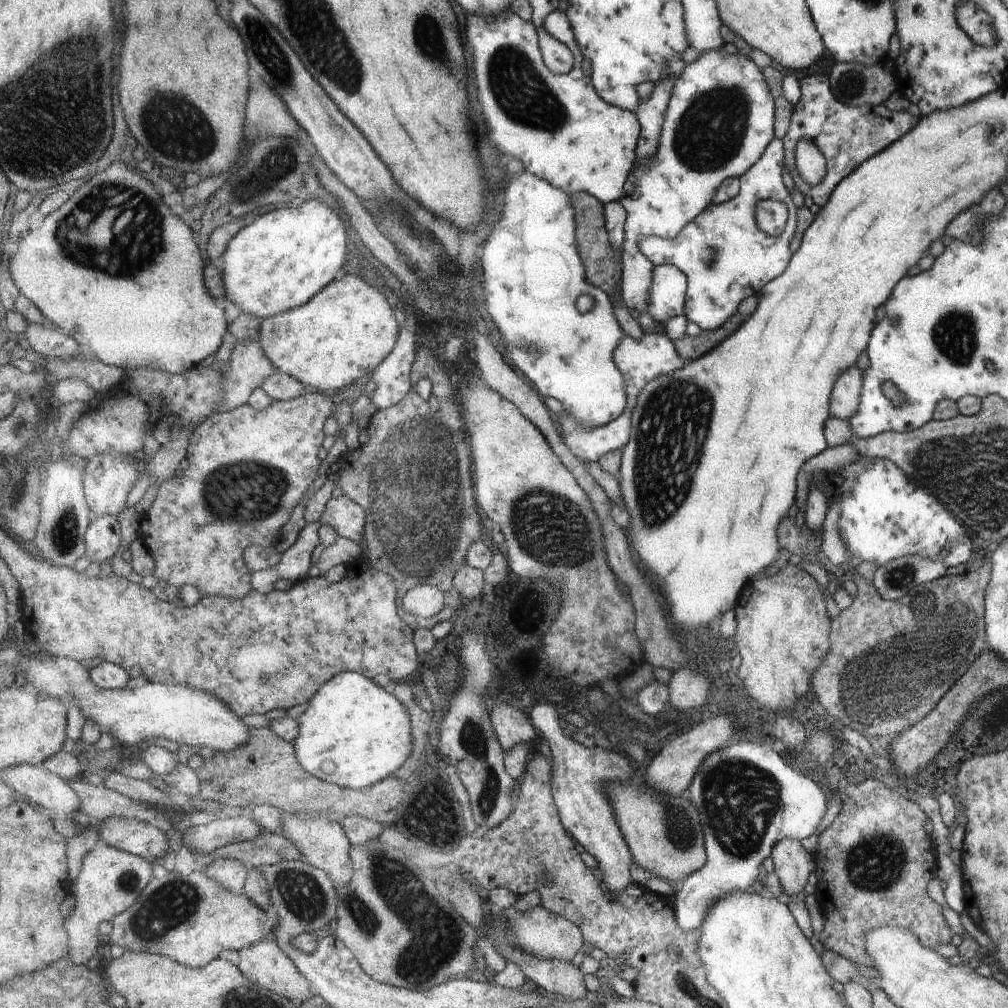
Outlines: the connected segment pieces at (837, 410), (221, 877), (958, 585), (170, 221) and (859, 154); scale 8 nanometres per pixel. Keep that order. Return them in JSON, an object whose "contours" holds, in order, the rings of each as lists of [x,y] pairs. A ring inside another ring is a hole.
{"contours":[[[[850,368],[846,370],[844,376],[840,376],[829,400],[829,411],[832,417],[848,422],[849,418],[856,414],[861,402],[862,385],[863,374],[858,368]]],[[[218,859],[207,867],[201,868],[211,879],[236,894],[245,894],[251,869],[242,861],[234,859]]],[[[986,558],[986,562],[978,571],[967,571],[961,575],[946,575],[934,579],[932,582],[914,587],[906,596],[900,600],[884,600],[878,591],[873,587],[872,580],[868,581],[854,572],[854,582],[857,586],[857,597],[850,608],[840,611],[835,620],[831,621],[831,631],[829,632],[829,641],[831,642],[829,653],[825,656],[817,672],[813,675],[814,694],[817,694],[818,702],[825,708],[827,714],[827,723],[832,727],[849,726],[868,737],[886,737],[894,736],[898,732],[902,733],[917,722],[920,722],[934,707],[940,699],[956,684],[956,680],[972,666],[972,662],[978,658],[978,654],[988,651],[988,643],[985,629],[985,590],[991,579],[991,561]]],[[[122,160],[114,162],[102,174],[92,176],[92,180],[88,180],[79,190],[63,207],[47,216],[39,229],[22,237],[17,251],[6,252],[4,263],[10,264],[11,274],[20,292],[56,327],[74,337],[81,345],[89,346],[107,365],[126,368],[152,364],[172,374],[182,374],[216,354],[222,348],[231,324],[226,320],[221,301],[215,299],[205,285],[208,264],[192,228],[168,208],[162,194],[148,178],[140,176]],[[66,230],[68,239],[74,241],[74,254],[66,250],[72,244],[62,240]]],[[[810,71],[800,81],[801,99],[793,106],[790,125],[783,142],[785,170],[790,173],[795,187],[803,196],[810,196],[814,203],[823,207],[832,194],[834,187],[853,170],[856,170],[867,158],[878,154],[903,134],[912,130],[921,116],[909,114],[905,110],[892,111],[886,104],[872,106],[848,106],[840,102],[832,92],[829,80],[824,72]],[[797,139],[811,140],[813,145],[824,155],[827,166],[822,180],[812,187],[802,180],[795,167],[795,146]]]]}

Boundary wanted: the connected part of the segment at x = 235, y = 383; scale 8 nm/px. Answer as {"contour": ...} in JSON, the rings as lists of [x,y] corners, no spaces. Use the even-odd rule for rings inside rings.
{"contour":[[[261,340],[253,343],[238,342],[230,358],[230,364],[229,373],[225,376],[225,402],[217,412],[220,410],[234,411],[238,407],[248,405],[250,396],[258,388],[263,388],[264,383],[278,370],[262,348]]]}

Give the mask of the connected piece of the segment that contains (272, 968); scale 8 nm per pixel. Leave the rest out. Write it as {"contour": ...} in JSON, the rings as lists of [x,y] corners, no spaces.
{"contour":[[[273,939],[262,940],[252,947],[246,947],[240,951],[242,959],[242,972],[252,978],[255,983],[266,987],[272,992],[292,999],[296,1003],[307,1003],[315,996],[310,979],[298,968],[297,963],[289,954]]]}

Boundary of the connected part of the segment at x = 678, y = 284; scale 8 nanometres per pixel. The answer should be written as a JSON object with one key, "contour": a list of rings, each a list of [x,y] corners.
{"contour":[[[658,264],[655,271],[651,313],[666,322],[669,318],[686,314],[689,293],[688,275],[676,265]]]}

